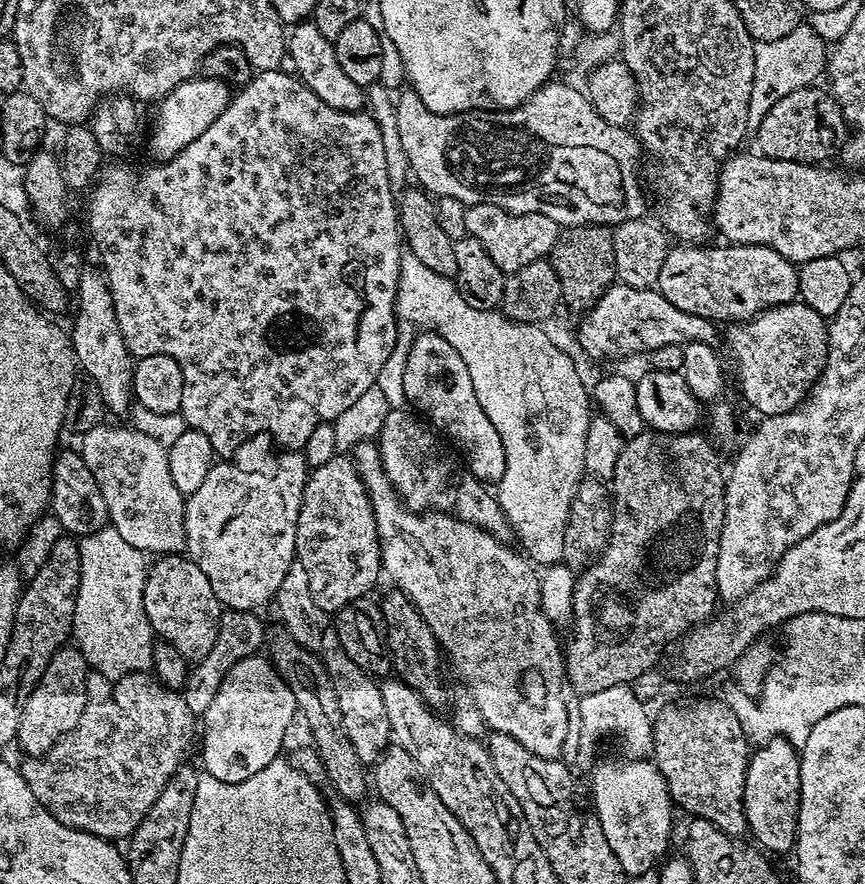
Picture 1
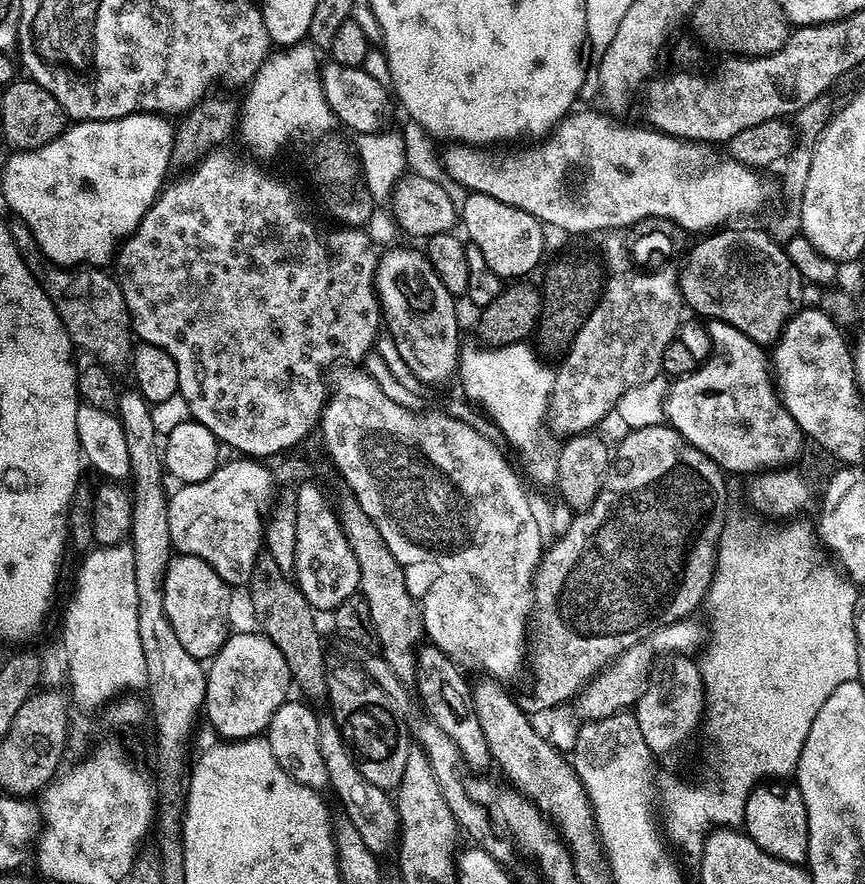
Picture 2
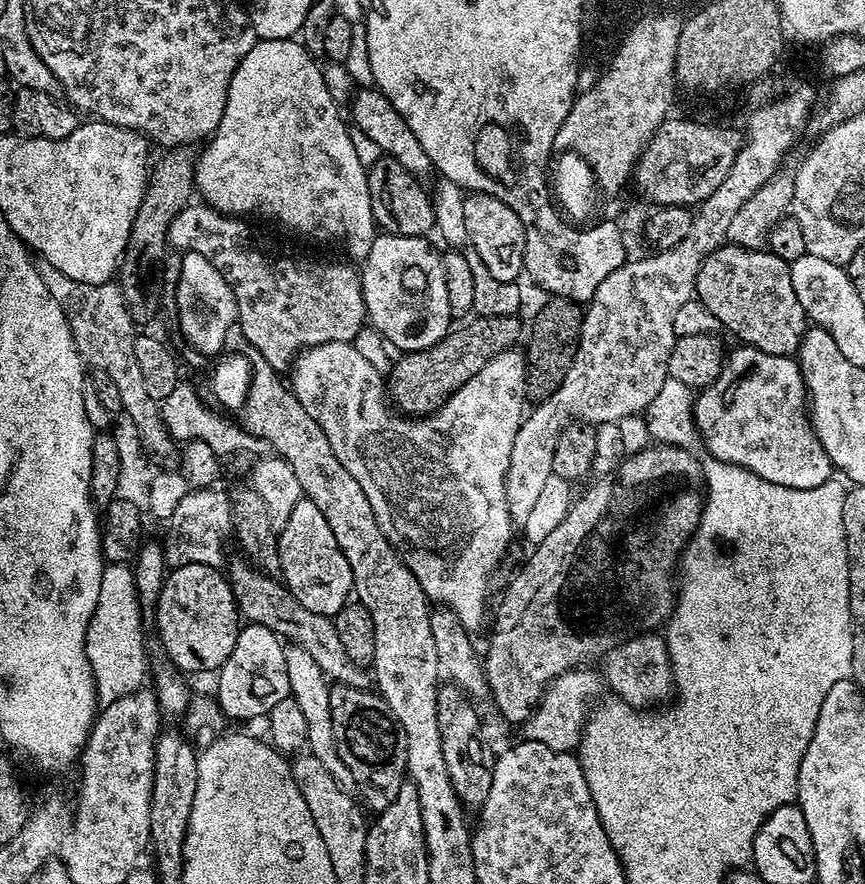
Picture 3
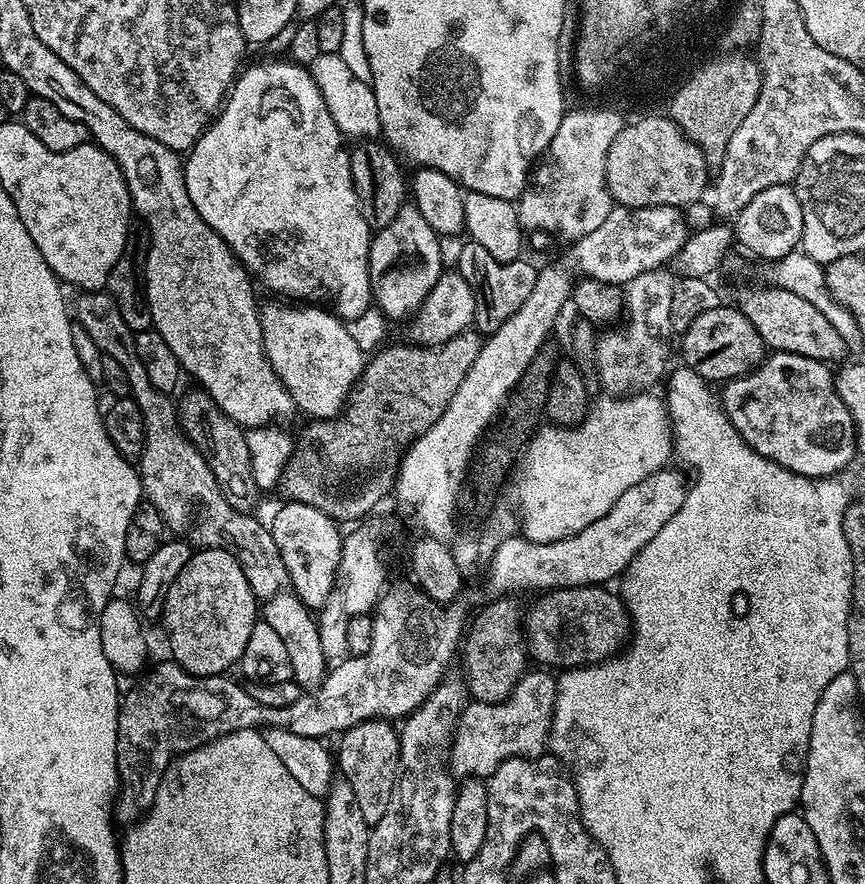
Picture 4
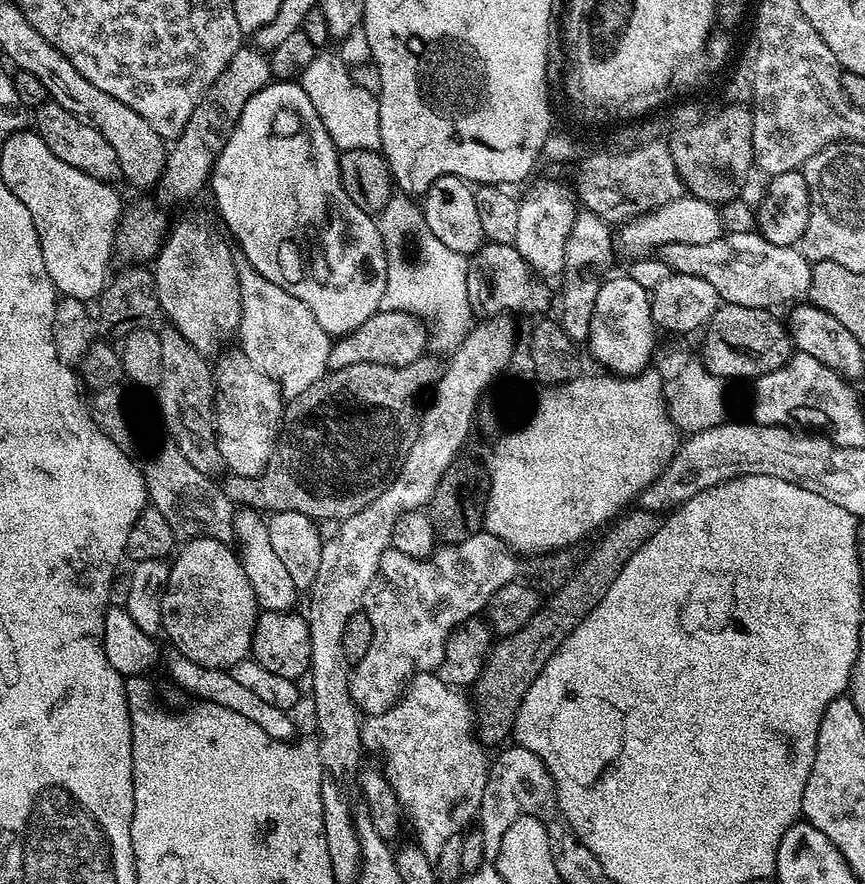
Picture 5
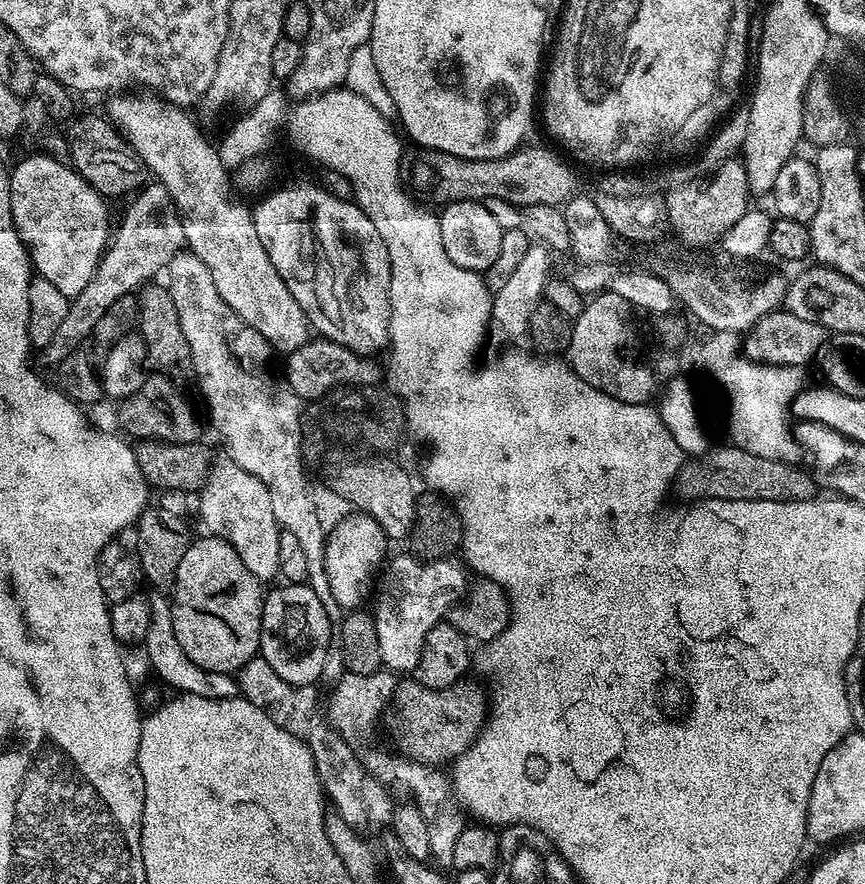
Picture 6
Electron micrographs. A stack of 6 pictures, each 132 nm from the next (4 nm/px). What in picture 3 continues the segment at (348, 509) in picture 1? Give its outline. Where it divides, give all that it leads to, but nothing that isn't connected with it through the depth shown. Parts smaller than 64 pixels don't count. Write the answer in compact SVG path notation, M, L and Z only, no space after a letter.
M312 500L298 501L284 528L278 532L278 558L284 587L292 591L293 598L306 606L306 610L334 618L349 603L353 595L350 562L342 554L330 522L322 518L322 510Z

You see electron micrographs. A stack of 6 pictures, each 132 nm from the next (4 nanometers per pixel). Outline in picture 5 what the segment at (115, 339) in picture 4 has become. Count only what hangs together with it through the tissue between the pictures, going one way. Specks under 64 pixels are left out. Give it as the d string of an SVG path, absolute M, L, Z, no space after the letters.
M168 442L168 445L149 462L148 468L144 472L144 483L148 485L148 499L151 507L156 508L170 522L172 531L177 537L194 540L218 539L225 542L231 541L234 536L234 525L238 519L237 505L225 494L223 487L219 483L215 484L213 477L207 472L198 470L190 464L186 454L176 448L175 443Z

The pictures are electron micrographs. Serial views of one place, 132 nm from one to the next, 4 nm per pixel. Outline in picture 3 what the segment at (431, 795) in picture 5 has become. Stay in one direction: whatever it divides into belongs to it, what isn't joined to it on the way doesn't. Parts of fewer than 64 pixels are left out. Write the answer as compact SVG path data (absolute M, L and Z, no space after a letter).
M573 670L555 676L552 683L544 689L540 705L532 711L530 719L524 721L523 739L537 740L559 752L572 752L579 745L580 738L584 735L584 724L590 715L590 705L601 695L600 684L602 688L602 676L599 671L584 671Z

